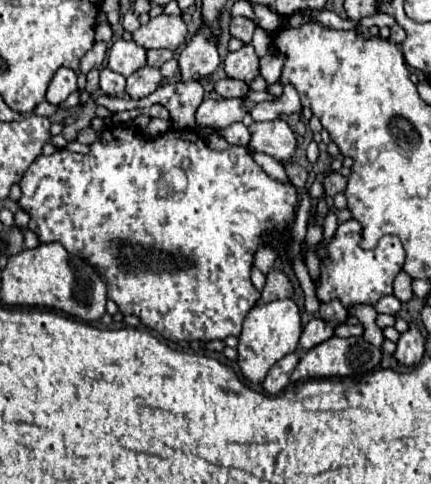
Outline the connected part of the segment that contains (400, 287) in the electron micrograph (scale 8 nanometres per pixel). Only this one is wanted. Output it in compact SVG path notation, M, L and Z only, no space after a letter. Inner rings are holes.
M398 273L396 279L394 279L394 297L402 303L410 301L412 299L412 291L410 291L410 283L412 279L406 275L406 273ZM406 287L408 287L408 297L406 297Z

